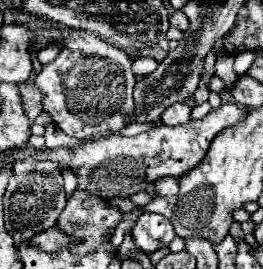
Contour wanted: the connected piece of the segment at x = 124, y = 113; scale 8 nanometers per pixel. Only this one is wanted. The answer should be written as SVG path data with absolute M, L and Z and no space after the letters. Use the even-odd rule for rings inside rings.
M43 20L61 32L55 41L61 46L61 54L51 64L45 64L35 78L35 86L43 94L43 110L49 112L53 122L67 136L77 140L87 140L101 132L119 132L129 126L133 122L131 116L135 116L135 74L129 56L89 32L76 32L51 20Z

